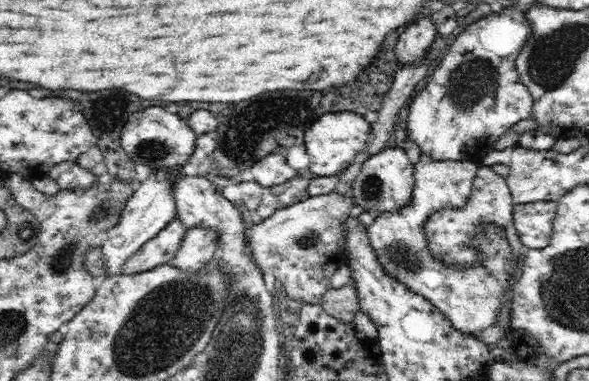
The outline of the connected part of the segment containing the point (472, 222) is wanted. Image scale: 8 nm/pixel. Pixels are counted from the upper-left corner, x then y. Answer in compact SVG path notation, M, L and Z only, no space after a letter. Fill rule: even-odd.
M479 166L473 181L472 195L464 209L444 209L428 216L425 223L428 249L436 259L447 265L472 267L482 261L480 254L470 246L476 231L480 233L486 223L493 223L497 229L505 231L506 225L513 223L513 207L507 179L496 173L491 166Z

